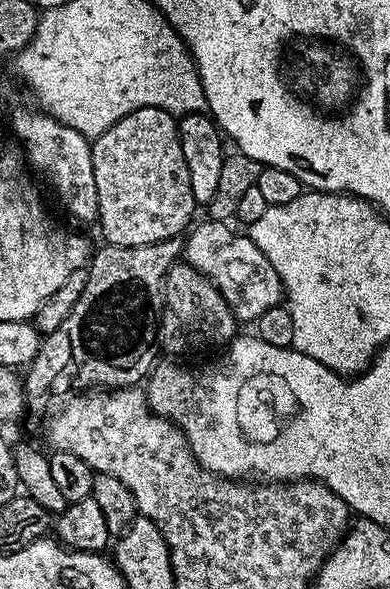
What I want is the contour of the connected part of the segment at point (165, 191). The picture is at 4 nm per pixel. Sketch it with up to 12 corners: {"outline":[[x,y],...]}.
{"outline":[[171,112],[91,142],[109,246],[177,239],[196,204]]}

